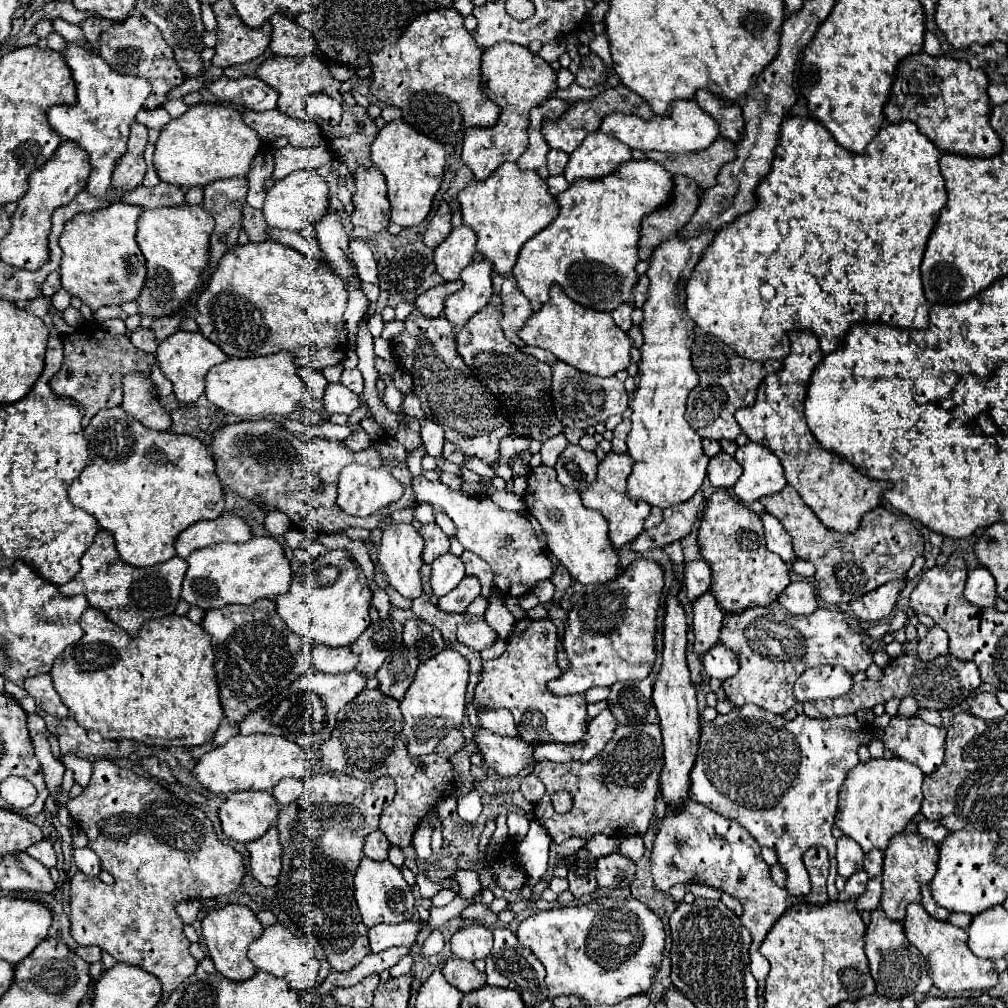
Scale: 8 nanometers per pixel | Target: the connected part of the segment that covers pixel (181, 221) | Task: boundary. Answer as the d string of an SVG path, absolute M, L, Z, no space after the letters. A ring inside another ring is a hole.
M178 204L144 210L138 222L136 242L146 258L148 278L138 298L140 314L154 318L176 314L200 284L200 274L208 264L208 238L214 230L214 216L202 204Z

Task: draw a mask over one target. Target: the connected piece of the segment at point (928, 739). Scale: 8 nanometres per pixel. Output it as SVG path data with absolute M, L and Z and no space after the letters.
M893 716L886 726L882 742L896 758L920 766L924 774L932 774L942 764L944 738L946 728L930 726L918 716L905 719Z

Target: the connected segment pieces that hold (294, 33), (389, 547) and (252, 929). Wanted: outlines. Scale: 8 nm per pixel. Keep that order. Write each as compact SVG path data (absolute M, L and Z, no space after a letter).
M274 14L272 24L272 42L270 50L276 56L310 56L316 51L316 40L311 32L304 30L296 20Z
M398 522L398 524L392 524L384 530L382 534L382 540L378 544L378 554L376 554L376 560L380 564L380 570L384 572L388 584L392 588L396 588L402 596L406 598L418 598L422 594L422 586L420 586L420 566L422 566L422 548L424 548L424 540L420 536L420 532L412 526L412 524L406 524L406 522Z
M228 904L224 908L210 910L202 920L202 936L216 970L236 982L248 980L250 976L254 976L256 968L246 958L246 950L248 950L248 944L254 942L260 934L262 934L262 924L256 920L256 914L248 906L240 906L240 904Z

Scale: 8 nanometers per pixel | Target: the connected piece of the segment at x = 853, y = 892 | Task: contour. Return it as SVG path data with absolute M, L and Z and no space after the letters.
M864 870L854 872L854 874L846 880L844 892L840 892L840 898L838 898L838 900L848 900L848 898L852 898L852 896L860 896L860 894L866 890L866 882L868 882L868 874L866 874Z

